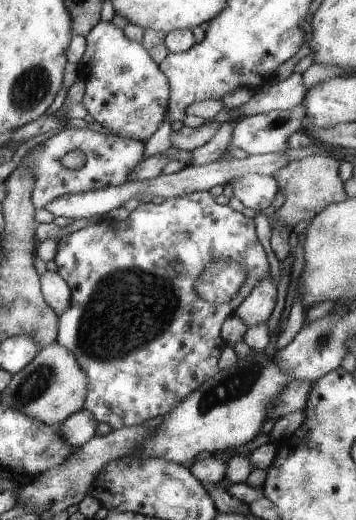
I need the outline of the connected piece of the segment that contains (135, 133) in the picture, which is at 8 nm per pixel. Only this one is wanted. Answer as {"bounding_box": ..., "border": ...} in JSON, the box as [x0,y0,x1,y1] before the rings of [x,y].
{"bounding_box":[81,22,167,143],"border":[[[96,22],[85,35],[81,63],[88,71],[84,77],[81,104],[92,119],[112,134],[144,143],[162,123],[167,110],[167,79],[148,52],[130,41],[111,22]]]}

